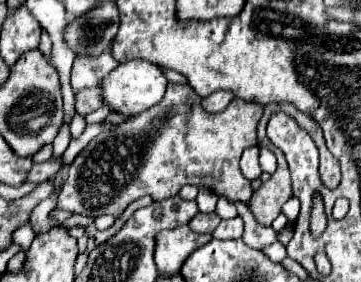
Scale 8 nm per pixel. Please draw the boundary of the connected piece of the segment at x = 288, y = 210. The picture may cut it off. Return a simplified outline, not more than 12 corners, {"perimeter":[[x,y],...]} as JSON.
{"perimeter":[[292,196],[282,207],[289,222],[295,222],[300,211],[299,200]]}

